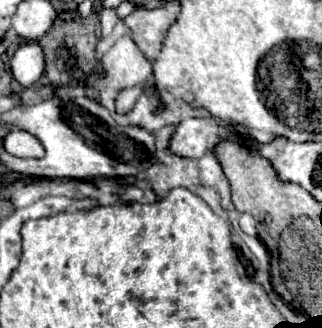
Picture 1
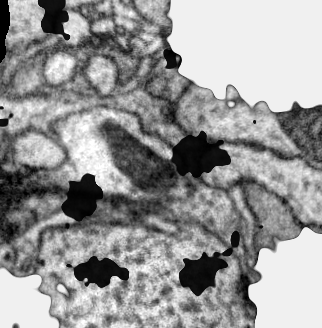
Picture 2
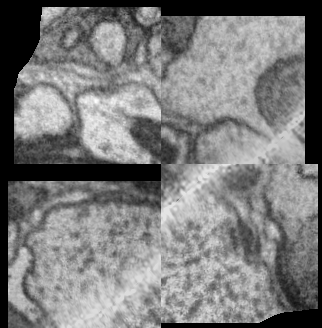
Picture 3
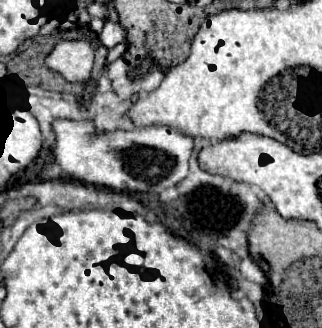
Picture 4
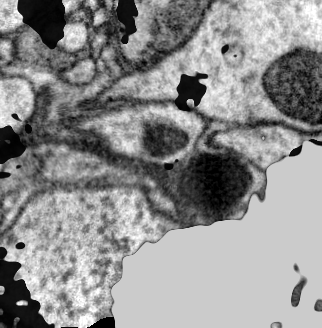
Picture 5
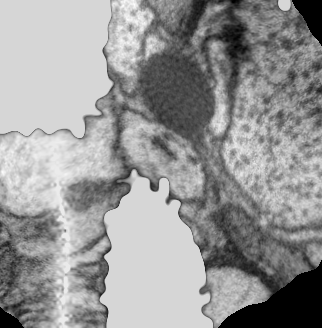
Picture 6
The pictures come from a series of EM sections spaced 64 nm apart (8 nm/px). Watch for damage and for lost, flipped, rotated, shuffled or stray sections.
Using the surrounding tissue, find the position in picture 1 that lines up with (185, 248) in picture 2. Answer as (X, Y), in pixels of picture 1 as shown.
(173, 219)

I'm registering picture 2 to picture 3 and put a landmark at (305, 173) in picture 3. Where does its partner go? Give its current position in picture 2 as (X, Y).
(297, 224)

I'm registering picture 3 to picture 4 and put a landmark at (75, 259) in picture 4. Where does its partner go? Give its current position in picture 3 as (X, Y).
(100, 247)

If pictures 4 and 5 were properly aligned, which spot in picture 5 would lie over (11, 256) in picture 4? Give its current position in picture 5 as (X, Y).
(9, 225)

